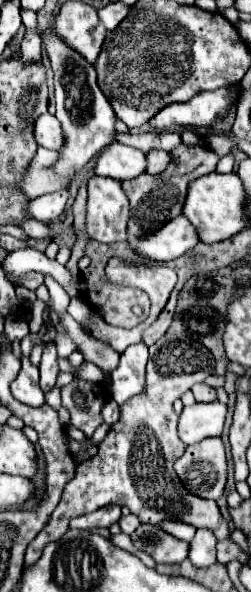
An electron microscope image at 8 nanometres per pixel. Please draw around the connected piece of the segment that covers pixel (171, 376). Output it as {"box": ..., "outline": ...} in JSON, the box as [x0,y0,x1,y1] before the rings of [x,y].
{"box":[26,335,228,567],"outline":[[[172,335],[160,337],[150,347],[150,359],[146,367],[146,389],[138,397],[132,397],[120,407],[120,419],[110,427],[108,435],[98,447],[96,457],[76,467],[74,479],[64,487],[62,501],[50,515],[46,527],[36,535],[34,543],[26,549],[26,567],[36,563],[46,543],[60,539],[68,531],[70,519],[92,513],[104,505],[128,505],[142,523],[182,521],[194,527],[210,529],[218,539],[228,539],[228,523],[222,519],[216,501],[206,501],[182,485],[174,471],[174,461],[184,453],[186,445],[176,433],[178,415],[174,415],[172,403],[180,399],[194,383],[204,381],[214,373],[214,355],[196,341],[172,339]]]}

